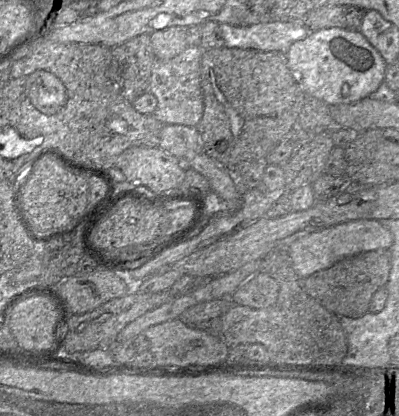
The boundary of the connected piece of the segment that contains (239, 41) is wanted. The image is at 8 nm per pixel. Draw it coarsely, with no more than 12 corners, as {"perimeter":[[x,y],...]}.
{"perimeter":[[301,21],[220,25],[224,46],[287,53]]}

